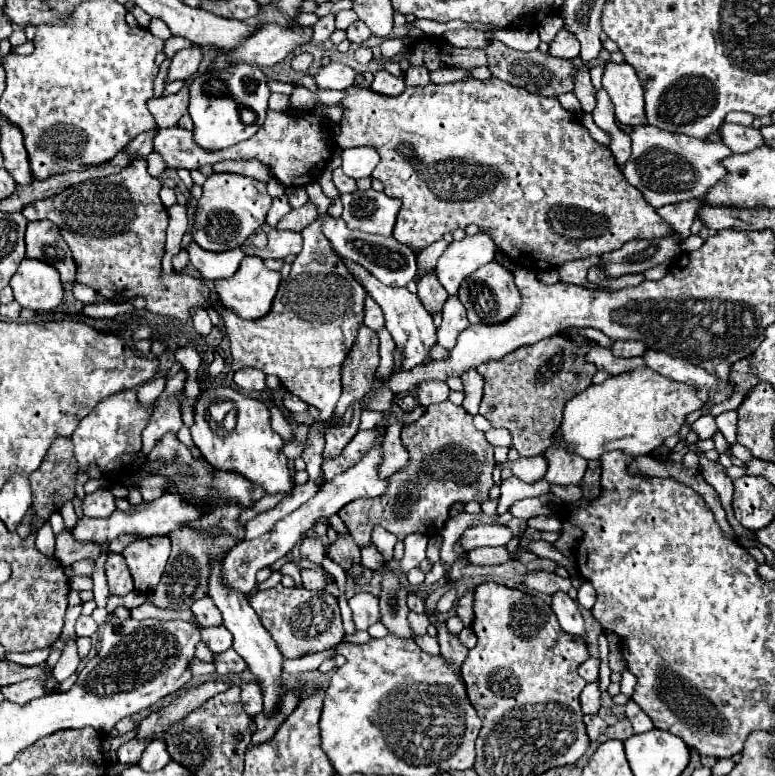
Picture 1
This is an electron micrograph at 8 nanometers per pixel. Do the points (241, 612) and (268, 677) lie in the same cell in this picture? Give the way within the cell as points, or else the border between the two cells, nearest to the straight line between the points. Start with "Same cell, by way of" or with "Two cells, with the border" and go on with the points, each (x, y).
Same cell, by way of (251, 645)

